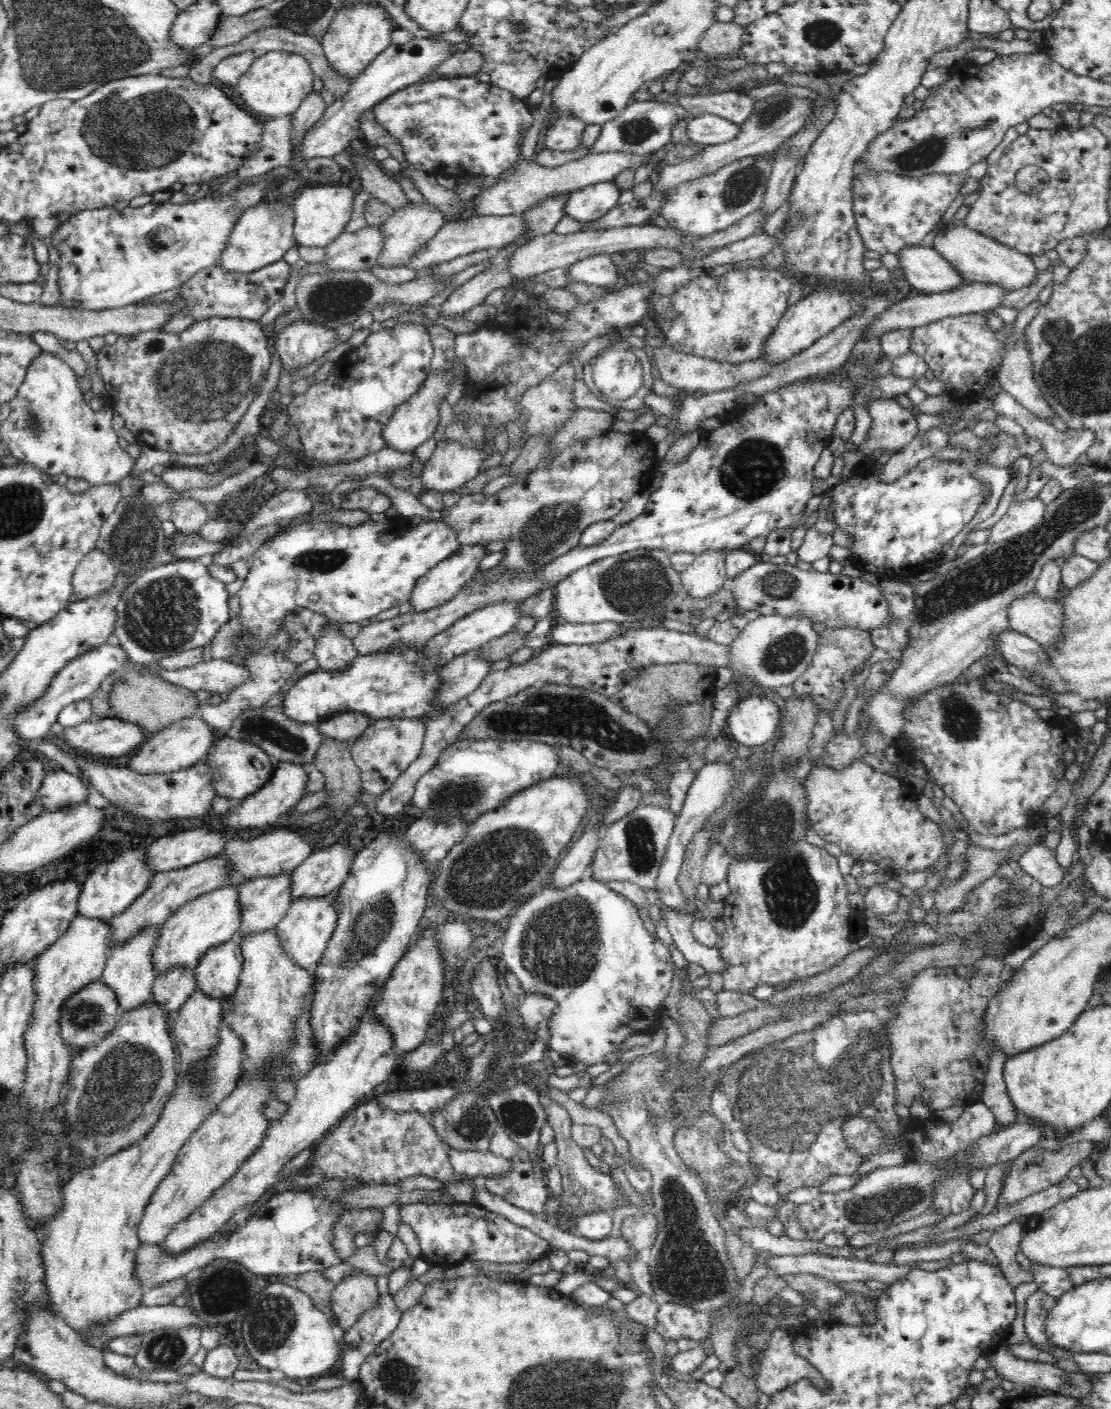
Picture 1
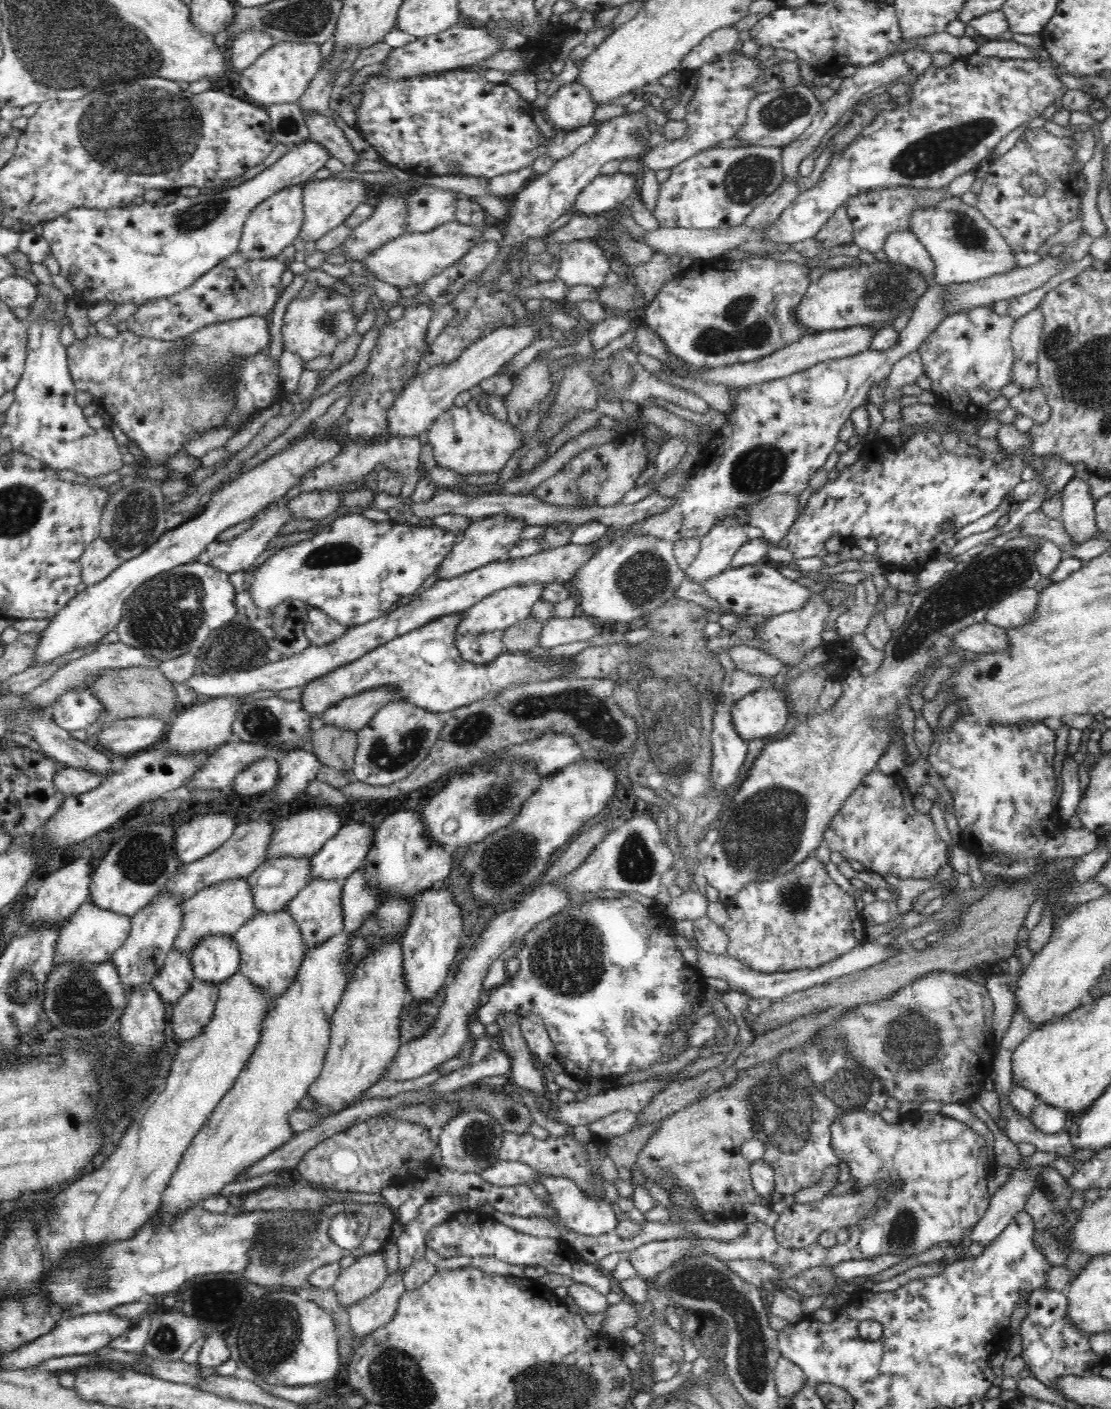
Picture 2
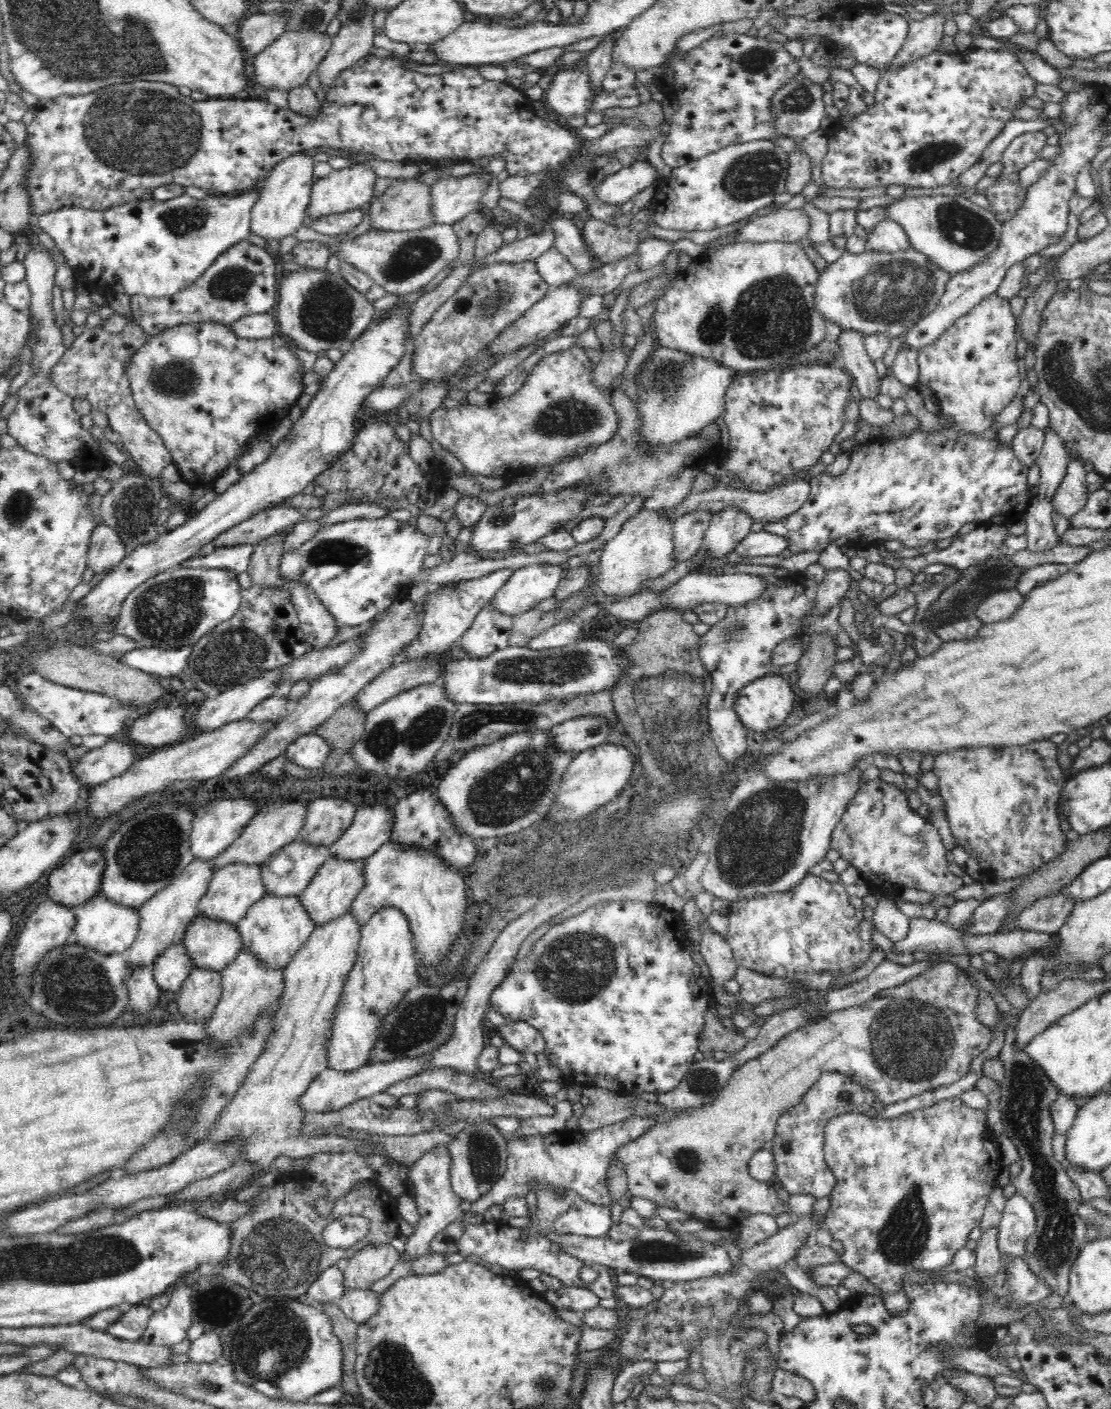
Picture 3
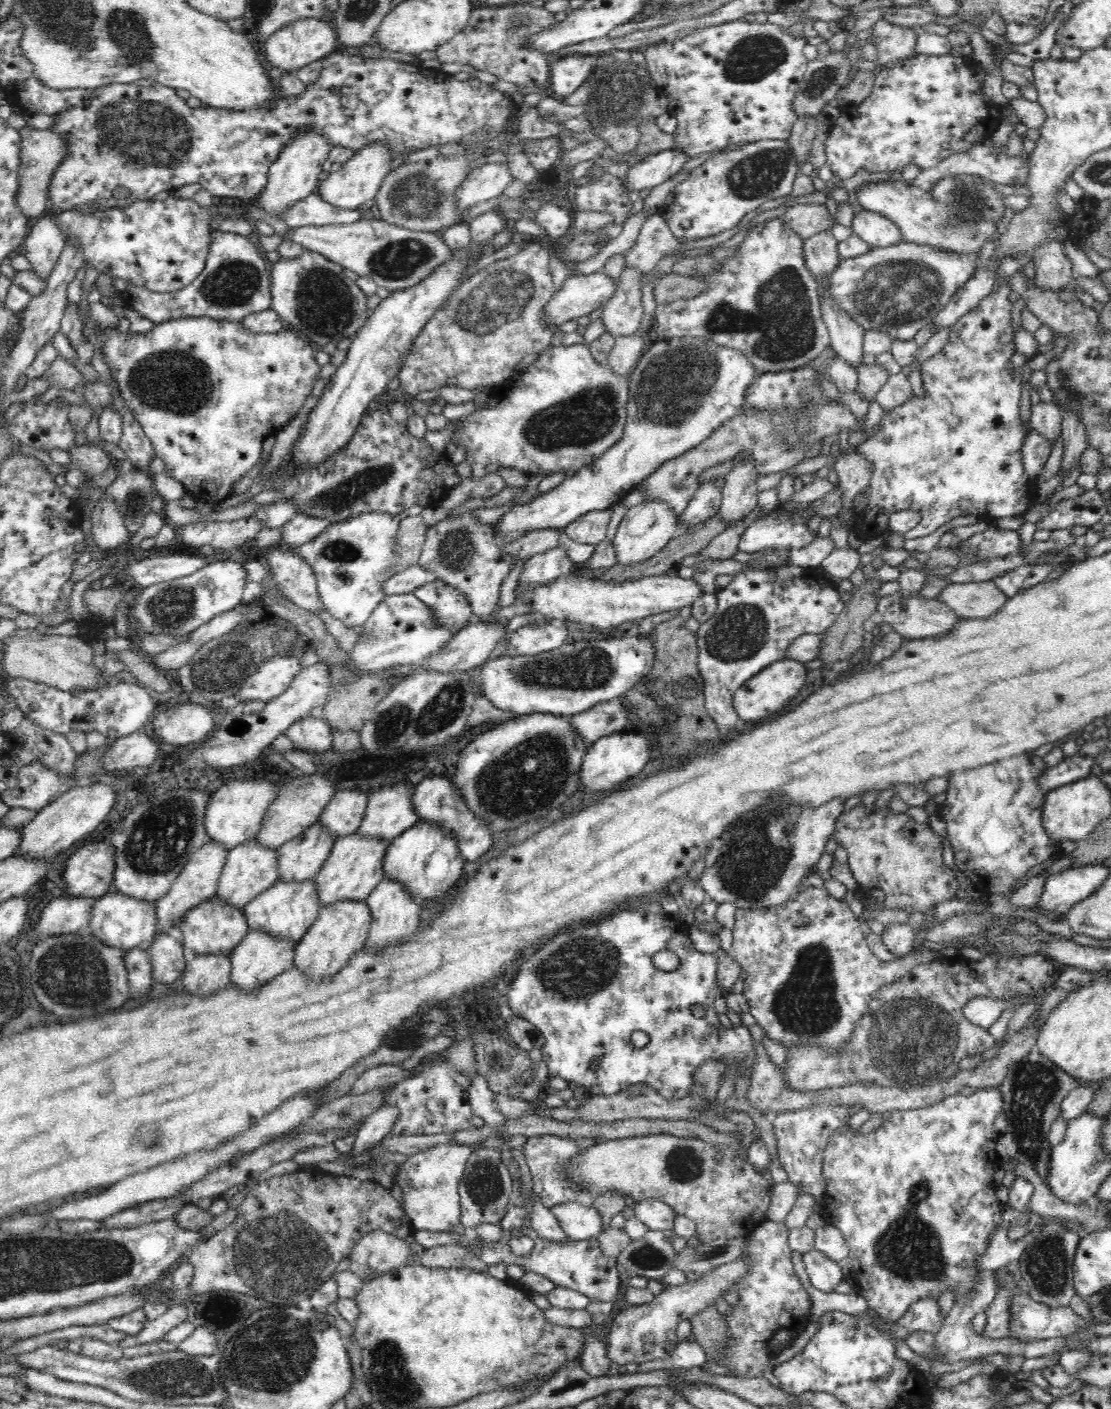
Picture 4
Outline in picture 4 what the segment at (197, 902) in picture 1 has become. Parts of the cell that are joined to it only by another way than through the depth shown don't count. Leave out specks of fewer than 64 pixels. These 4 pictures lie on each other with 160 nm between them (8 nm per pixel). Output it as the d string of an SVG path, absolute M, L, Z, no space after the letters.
M254 837L229 850L218 880L216 897L243 909L255 896L274 886L275 882L278 882L278 849L266 847Z

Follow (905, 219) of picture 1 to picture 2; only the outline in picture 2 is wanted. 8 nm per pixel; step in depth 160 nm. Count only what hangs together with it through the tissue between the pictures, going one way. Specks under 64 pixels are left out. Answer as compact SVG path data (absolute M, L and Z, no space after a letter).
M900 186L896 189L871 189L856 196L849 197L844 204L848 216L853 222L853 243L868 252L876 254L883 249L884 241L892 232L901 231L911 227L912 213L918 209L929 207L938 201L952 197L943 188L914 188Z

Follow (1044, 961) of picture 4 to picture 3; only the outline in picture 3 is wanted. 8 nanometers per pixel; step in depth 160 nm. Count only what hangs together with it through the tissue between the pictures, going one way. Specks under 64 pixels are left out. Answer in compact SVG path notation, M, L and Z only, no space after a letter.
M938 962L934 966L930 966L928 970L918 974L913 980L907 981L905 984L883 989L874 996L871 1002L862 1004L858 1007L851 1007L844 1010L838 1010L838 1012L832 1012L829 1016L820 1023L812 1025L804 1025L802 1028L787 1034L784 1038L781 1038L772 1048L769 1048L766 1052L763 1052L758 1058L749 1060L743 1065L740 1065L731 1077L729 1084L724 1088L724 1091L720 1093L718 1098L714 1098L712 1104L700 1104L690 1109L686 1109L682 1114L671 1117L663 1122L658 1122L654 1126L651 1126L642 1136L639 1136L636 1140L623 1144L614 1153L613 1160L617 1160L623 1170L626 1171L628 1181L628 1195L646 1198L659 1206L664 1208L675 1208L683 1210L689 1216L693 1215L694 1219L704 1223L707 1230L711 1229L738 1229L740 1230L745 1226L745 1221L754 1216L754 1214L770 1214L771 1216L781 1216L786 1212L784 1209L784 1201L778 1198L776 1191L771 1185L771 1182L760 1182L749 1173L749 1160L751 1156L757 1150L763 1149L766 1142L770 1142L774 1139L776 1132L776 1124L778 1118L792 1106L796 1106L800 1102L800 1098L809 1092L810 1088L820 1079L821 1075L825 1073L840 1073L850 1077L856 1084L874 1091L877 1098L888 1105L900 1100L906 1100L912 1098L912 1096L918 1096L926 1091L936 1091L940 1087L948 1086L952 1083L957 1083L961 1078L964 1078L970 1070L970 1064L974 1060L975 1056L978 1056L980 1052L984 1052L990 1042L992 1042L991 1027L984 1026L976 1019L976 1008L978 1008L978 996L980 988L976 983L964 972L961 964L955 962Z

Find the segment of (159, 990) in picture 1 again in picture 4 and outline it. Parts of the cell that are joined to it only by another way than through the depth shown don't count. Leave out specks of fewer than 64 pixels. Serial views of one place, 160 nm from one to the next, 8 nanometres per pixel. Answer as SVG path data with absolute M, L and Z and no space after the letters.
M158 934L149 946L149 959L156 983L170 984L182 977L186 969L185 947L168 934Z

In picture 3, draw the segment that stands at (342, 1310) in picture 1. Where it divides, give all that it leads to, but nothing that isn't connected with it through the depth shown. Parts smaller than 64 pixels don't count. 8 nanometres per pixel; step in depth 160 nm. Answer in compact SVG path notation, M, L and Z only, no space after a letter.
M370 1243L356 1251L344 1270L344 1288L370 1291L371 1285L388 1276L401 1255L390 1244Z

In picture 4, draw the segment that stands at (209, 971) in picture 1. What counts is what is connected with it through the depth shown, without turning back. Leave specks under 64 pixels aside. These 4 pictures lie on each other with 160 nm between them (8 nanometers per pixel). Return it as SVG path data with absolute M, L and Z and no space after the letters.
M210 896L208 900L203 900L182 916L178 924L184 935L184 947L191 950L196 955L202 954L227 954L230 956L232 950L242 942L249 930L246 915L240 907L230 905L228 901Z

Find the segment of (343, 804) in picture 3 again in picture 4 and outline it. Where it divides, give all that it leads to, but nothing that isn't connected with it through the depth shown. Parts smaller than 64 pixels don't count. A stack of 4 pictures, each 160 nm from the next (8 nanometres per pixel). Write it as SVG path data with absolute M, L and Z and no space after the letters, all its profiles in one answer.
M339 790L326 804L318 822L336 838L356 833L366 814L368 798L369 792L362 790Z

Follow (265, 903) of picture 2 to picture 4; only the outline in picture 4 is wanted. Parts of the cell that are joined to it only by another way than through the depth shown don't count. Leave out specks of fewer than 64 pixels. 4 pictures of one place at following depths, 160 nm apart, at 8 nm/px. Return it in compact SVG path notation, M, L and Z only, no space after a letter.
M320 822L306 828L300 836L296 836L278 848L278 879L299 883L314 879L330 856L336 839L336 836L332 835L326 827L322 827Z

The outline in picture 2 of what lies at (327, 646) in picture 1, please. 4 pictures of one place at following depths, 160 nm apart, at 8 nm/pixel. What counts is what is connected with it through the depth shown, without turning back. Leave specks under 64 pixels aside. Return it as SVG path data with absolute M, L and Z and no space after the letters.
M308 605L304 632L311 645L324 646L333 643L338 637L344 636L347 630L348 627L328 616L326 612Z

